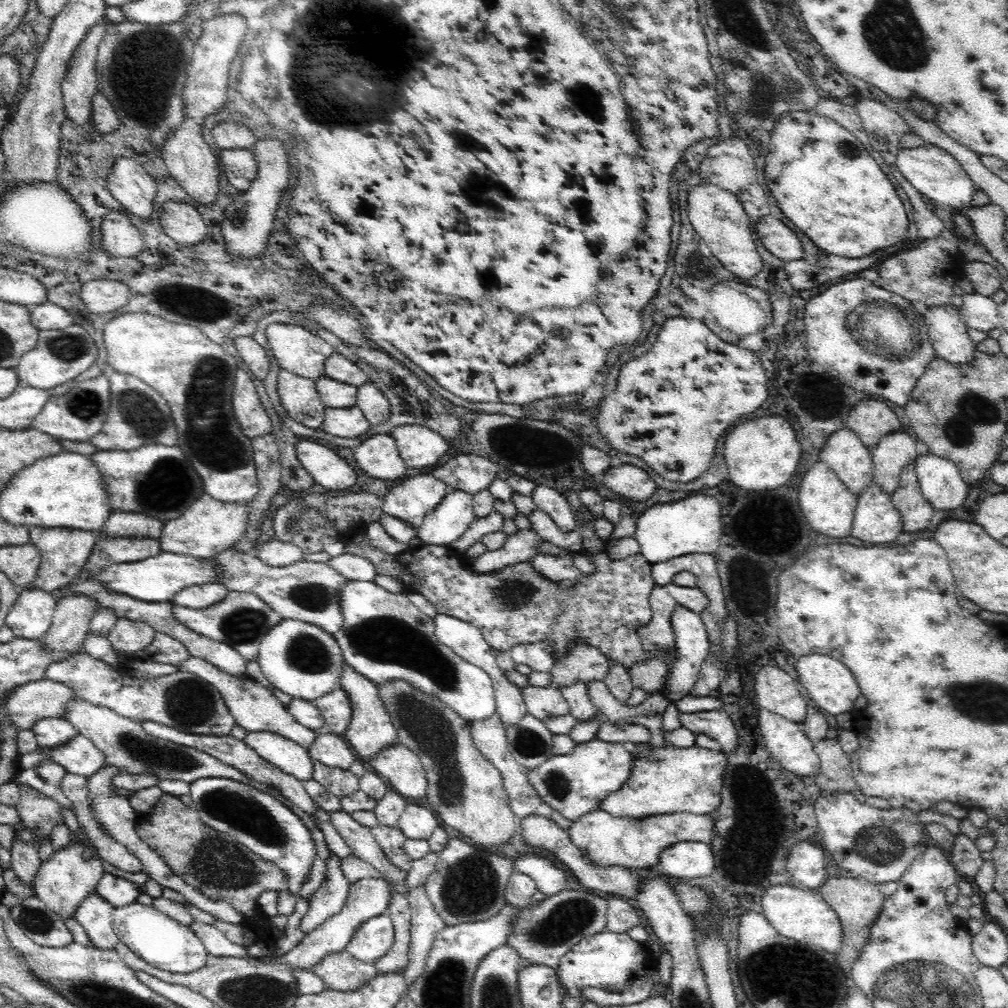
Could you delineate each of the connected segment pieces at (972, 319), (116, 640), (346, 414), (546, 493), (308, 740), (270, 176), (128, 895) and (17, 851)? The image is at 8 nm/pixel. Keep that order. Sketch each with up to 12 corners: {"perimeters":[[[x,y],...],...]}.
{"perimeters":[[[966,293],[959,312],[967,328],[988,333],[1001,324],[997,304]],[[118,618],[107,634],[124,654],[144,650],[155,630],[140,620]],[[358,405],[325,408],[321,429],[354,438],[371,424]],[[536,485],[531,495],[563,534],[577,528],[571,505],[562,493]],[[192,655],[176,664],[219,690],[235,724],[307,749],[314,731],[247,674]],[[284,144],[253,146],[257,177],[225,208],[227,252],[267,248],[280,192],[291,187]],[[103,873],[94,892],[115,909],[138,898],[136,883]],[[14,840],[11,870],[34,886],[43,860],[34,847]]]}

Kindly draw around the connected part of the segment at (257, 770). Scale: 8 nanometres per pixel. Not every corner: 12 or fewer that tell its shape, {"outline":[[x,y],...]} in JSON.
{"outline":[[142,722],[153,738],[204,751],[276,789],[312,817],[320,808],[303,781],[260,758],[226,732],[184,733]]}

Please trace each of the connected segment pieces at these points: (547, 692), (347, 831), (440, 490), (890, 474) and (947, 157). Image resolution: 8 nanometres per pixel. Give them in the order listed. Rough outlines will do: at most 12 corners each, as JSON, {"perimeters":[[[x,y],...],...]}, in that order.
{"perimeters":[[[521,688],[527,713],[538,720],[569,713],[558,688]],[[327,813],[351,854],[379,870],[406,897],[405,872],[388,861],[371,833],[351,814]],[[429,474],[384,496],[383,513],[417,530],[449,489]],[[900,430],[872,450],[873,482],[888,495],[918,458],[916,442]],[[925,142],[894,162],[933,204],[974,205],[975,184],[958,160]]]}

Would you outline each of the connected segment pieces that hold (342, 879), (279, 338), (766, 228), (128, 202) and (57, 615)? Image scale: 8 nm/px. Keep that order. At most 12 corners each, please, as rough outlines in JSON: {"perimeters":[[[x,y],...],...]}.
{"perimeters":[[[326,844],[326,872],[307,899],[305,935],[340,912],[352,882]],[[272,323],[266,336],[282,369],[324,376],[331,344],[301,324]],[[771,214],[754,232],[784,262],[804,256],[796,233]],[[114,158],[110,194],[135,221],[148,220],[156,183],[140,163]],[[69,595],[57,602],[48,652],[78,653],[98,610],[96,600]]]}

